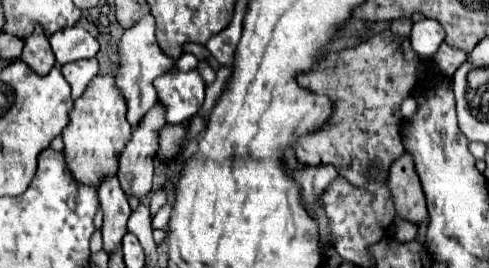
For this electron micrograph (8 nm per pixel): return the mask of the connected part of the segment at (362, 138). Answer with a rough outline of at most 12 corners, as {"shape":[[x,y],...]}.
{"shape":[[390,30],[296,76],[332,104],[298,138],[298,162],[354,186],[384,180],[402,100],[424,72],[468,54],[444,42],[420,60]]}

